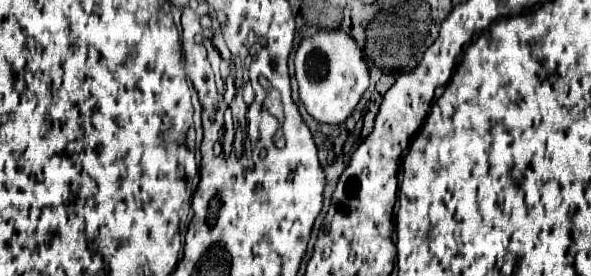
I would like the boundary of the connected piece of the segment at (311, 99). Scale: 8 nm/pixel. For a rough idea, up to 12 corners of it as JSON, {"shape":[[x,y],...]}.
{"shape":[[345,31],[301,39],[299,97],[319,123],[343,123],[369,85]]}

